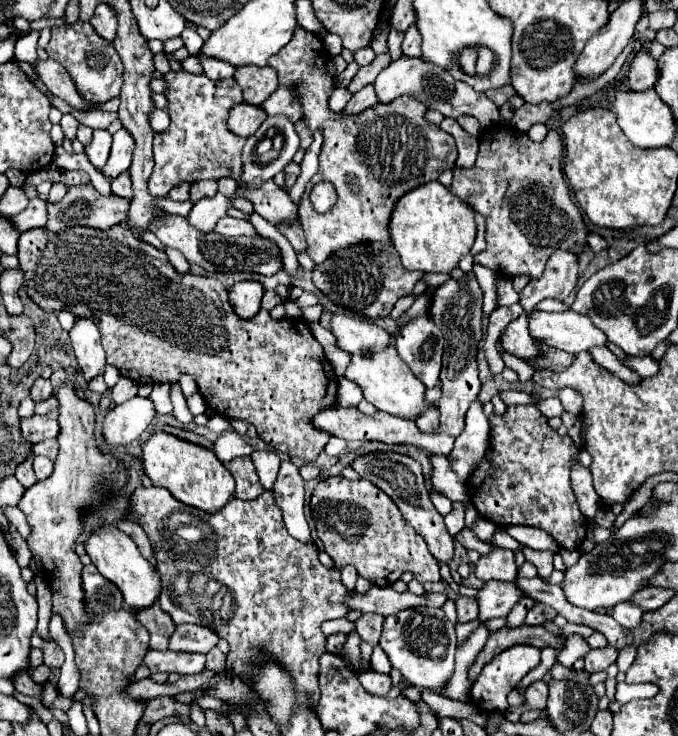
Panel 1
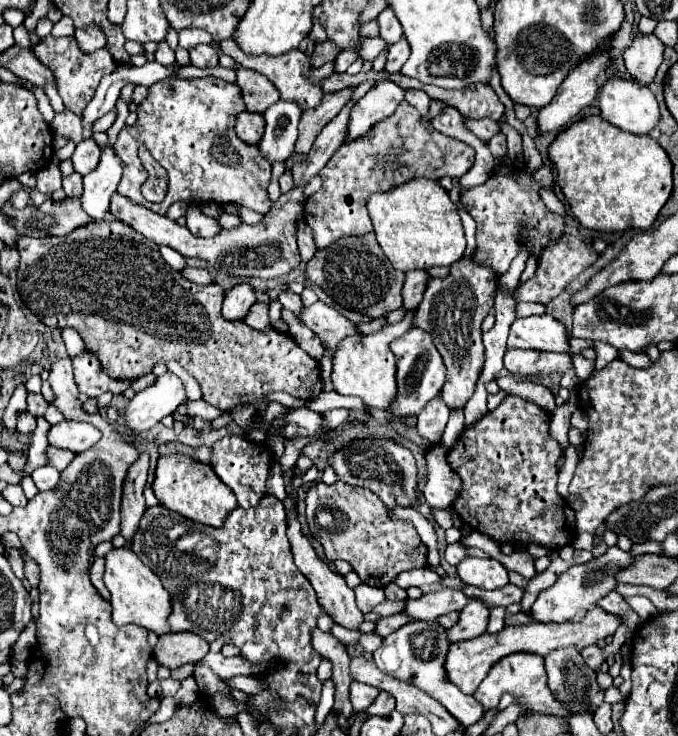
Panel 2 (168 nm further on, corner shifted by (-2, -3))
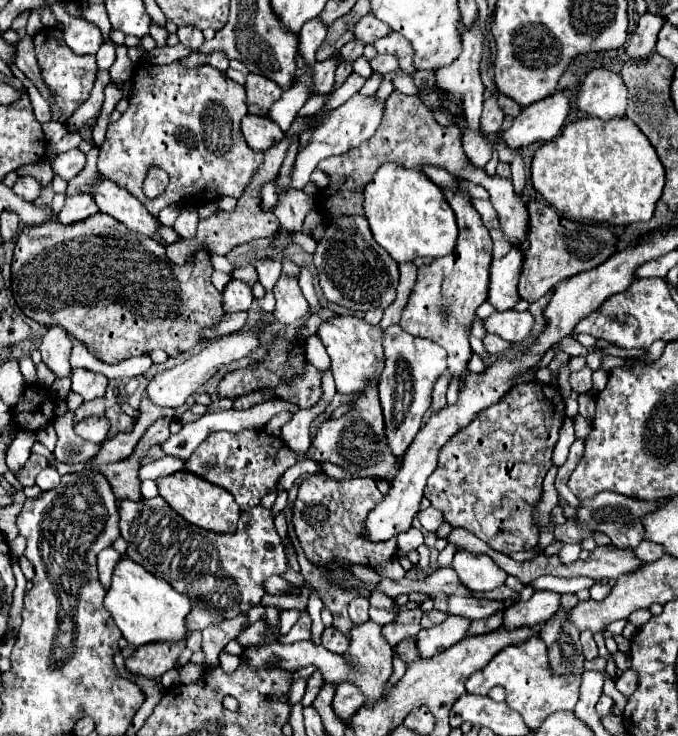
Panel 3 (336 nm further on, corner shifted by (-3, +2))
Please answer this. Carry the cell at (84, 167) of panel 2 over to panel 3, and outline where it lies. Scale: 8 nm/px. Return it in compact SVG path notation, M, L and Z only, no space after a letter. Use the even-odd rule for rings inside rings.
M74 148L74 150L68 150L66 154L60 154L52 162L52 172L68 182L82 170L84 164L86 164L86 156L78 148Z

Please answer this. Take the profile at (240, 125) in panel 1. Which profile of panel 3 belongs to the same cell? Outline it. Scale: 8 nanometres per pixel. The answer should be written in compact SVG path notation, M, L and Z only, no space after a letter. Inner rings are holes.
M248 114L242 120L242 134L244 134L248 146L252 150L256 150L256 152L266 152L268 148L272 148L274 144L284 140L284 132L268 116L252 116L252 114Z

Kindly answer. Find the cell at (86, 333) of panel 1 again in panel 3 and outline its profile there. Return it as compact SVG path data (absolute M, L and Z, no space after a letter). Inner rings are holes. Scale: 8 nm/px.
M72 370L72 392L80 394L86 402L94 398L102 398L108 386L106 376L98 376L90 370Z

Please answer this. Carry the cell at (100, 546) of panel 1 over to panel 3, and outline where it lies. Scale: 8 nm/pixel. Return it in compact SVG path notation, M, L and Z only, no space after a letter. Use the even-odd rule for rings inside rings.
M122 556L112 578L112 586L106 592L104 600L106 610L112 614L122 636L132 646L142 646L150 642L182 642L186 638L186 616L192 610L192 604L186 596L176 592L166 580L156 578L128 556Z

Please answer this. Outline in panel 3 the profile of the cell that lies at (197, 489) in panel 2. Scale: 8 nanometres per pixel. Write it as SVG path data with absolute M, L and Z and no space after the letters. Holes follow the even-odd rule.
M176 472L166 478L158 478L156 482L158 482L160 496L186 522L200 526L204 530L210 530L210 532L220 532L220 534L228 534L228 532L236 530L236 522L240 518L240 508L234 502L230 492L226 492L218 486L210 486L210 482L206 482L194 474L186 474L186 472Z

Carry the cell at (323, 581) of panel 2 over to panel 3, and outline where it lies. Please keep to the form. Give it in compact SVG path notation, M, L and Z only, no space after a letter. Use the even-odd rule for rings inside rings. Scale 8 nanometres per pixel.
M372 620L364 622L362 626L352 628L350 638L352 638L352 642L350 642L350 648L346 650L344 658L350 662L352 674L344 682L350 682L356 688L360 688L360 692L364 694L366 700L380 698L384 694L384 684L392 676L392 646L382 636L382 626Z

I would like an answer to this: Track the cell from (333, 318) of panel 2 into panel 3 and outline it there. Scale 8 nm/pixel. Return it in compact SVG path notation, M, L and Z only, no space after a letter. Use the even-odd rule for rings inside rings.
M282 272L274 286L274 298L276 298L276 308L274 308L274 318L292 324L298 318L306 316L308 312L308 302L298 286L298 276L288 276Z

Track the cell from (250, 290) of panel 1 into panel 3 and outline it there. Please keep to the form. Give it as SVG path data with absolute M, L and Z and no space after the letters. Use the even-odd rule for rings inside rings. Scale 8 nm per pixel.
M230 280L222 292L222 306L224 312L246 312L254 302L252 290L242 280Z

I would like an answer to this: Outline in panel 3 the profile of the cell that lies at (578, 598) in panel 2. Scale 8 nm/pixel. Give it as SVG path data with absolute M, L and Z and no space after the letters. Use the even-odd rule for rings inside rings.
M534 592L534 596L530 600L516 602L504 610L502 628L518 630L518 628L532 628L532 626L544 624L552 618L552 614L554 614L554 610L558 610L558 606L560 606L560 594Z

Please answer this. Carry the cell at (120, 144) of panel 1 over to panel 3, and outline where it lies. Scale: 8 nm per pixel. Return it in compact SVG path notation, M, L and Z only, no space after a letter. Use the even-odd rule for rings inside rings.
M78 194L78 196L66 198L66 204L58 214L58 222L74 224L84 218L90 218L96 212L98 212L98 208L94 206L94 198L90 198L90 194Z

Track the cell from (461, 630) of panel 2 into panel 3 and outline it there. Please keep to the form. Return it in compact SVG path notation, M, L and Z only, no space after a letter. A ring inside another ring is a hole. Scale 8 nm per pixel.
M448 616L442 624L428 628L428 630L420 630L414 638L416 648L418 648L418 656L432 658L432 656L440 654L442 650L454 646L458 640L462 640L466 636L468 626L470 626L468 618Z

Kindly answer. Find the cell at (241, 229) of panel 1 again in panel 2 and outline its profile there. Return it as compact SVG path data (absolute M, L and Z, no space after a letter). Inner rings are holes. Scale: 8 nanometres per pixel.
M189 207L185 217L187 217L189 231L197 237L213 237L213 235L219 235L223 231L219 221L213 217L207 217L199 207Z

